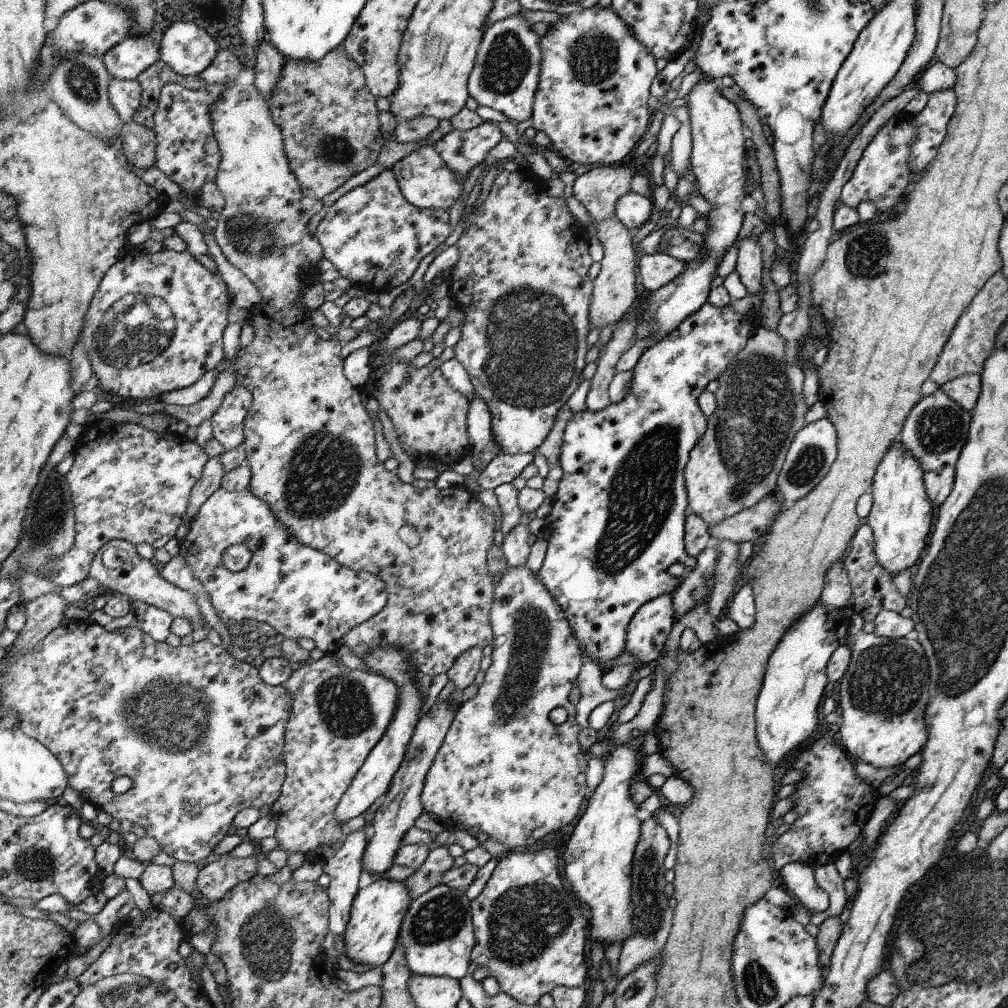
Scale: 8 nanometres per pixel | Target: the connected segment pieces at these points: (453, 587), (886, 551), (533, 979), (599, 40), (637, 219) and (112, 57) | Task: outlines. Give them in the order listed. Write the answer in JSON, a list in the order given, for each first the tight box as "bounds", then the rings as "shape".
[{"bounds":[211,84,496,678],"shape":[[[255,84],[225,86],[224,92],[215,105],[211,108],[212,126],[215,129],[216,142],[219,143],[222,160],[219,164],[218,176],[215,178],[218,190],[224,196],[225,205],[220,212],[216,227],[213,230],[214,238],[226,257],[226,260],[238,268],[244,276],[254,283],[260,292],[260,304],[249,308],[247,316],[248,324],[254,328],[254,340],[250,346],[242,348],[235,358],[236,364],[236,382],[235,386],[242,386],[252,392],[252,402],[246,418],[244,419],[244,440],[242,448],[246,452],[246,464],[252,469],[252,476],[249,489],[256,498],[264,499],[268,506],[275,511],[276,518],[288,527],[288,530],[295,535],[298,542],[304,543],[304,546],[315,547],[316,550],[324,551],[324,554],[331,555],[342,566],[347,566],[350,570],[366,570],[370,574],[380,575],[386,584],[388,598],[386,606],[375,617],[368,618],[355,626],[350,633],[343,637],[342,644],[348,646],[358,658],[366,658],[372,654],[372,650],[378,646],[396,646],[408,654],[410,664],[425,675],[434,678],[442,672],[447,673],[456,658],[470,650],[472,646],[484,648],[488,644],[493,644],[494,635],[490,626],[490,610],[494,602],[494,578],[490,574],[488,562],[488,550],[494,542],[494,523],[496,516],[490,507],[482,504],[478,499],[476,492],[468,492],[464,485],[453,485],[446,489],[438,489],[435,486],[426,489],[419,489],[409,483],[404,483],[398,478],[396,471],[388,471],[382,462],[376,458],[374,450],[374,428],[372,420],[362,404],[360,392],[352,386],[352,383],[344,376],[344,360],[338,356],[343,343],[337,340],[324,341],[314,330],[312,323],[311,310],[307,309],[302,303],[302,290],[314,282],[318,282],[318,268],[316,267],[322,260],[323,245],[316,238],[316,235],[310,234],[308,222],[316,212],[322,210],[322,201],[310,198],[300,190],[299,179],[296,178],[291,169],[290,159],[287,157],[286,144],[283,142],[283,131],[274,121],[274,115],[271,113],[270,104],[267,102],[263,92]]]},{"bounds":[865,440,932,577],"shape":[[[896,440],[876,469],[870,488],[873,505],[865,521],[874,533],[876,562],[893,577],[902,570],[914,570],[926,548],[932,528],[932,502],[924,488],[924,472],[920,462]]]},{"bounds":[471,845,588,1006],"shape":[[[550,845],[540,846],[534,852],[511,850],[498,860],[482,892],[472,901],[472,922],[475,945],[472,949],[471,962],[476,966],[488,968],[488,976],[494,976],[499,990],[524,1005],[536,1006],[538,1000],[558,988],[584,987],[586,974],[586,937],[588,921],[582,916],[580,902],[576,895],[564,888],[558,855]]]},{"bounds":[532,4,658,168],"shape":[[[596,4],[592,8],[584,8],[580,14],[563,19],[559,18],[556,23],[550,24],[546,34],[540,37],[540,56],[542,56],[542,60],[540,60],[540,82],[538,82],[536,94],[534,94],[532,127],[537,132],[545,132],[548,138],[550,138],[550,147],[552,150],[572,166],[584,164],[584,166],[592,168],[595,164],[610,166],[625,163],[647,134],[653,116],[653,110],[648,106],[648,98],[651,95],[650,88],[652,81],[656,74],[658,74],[658,70],[656,69],[656,58],[652,52],[644,44],[640,44],[636,40],[636,36],[632,34],[632,30],[628,30],[626,22],[614,12],[612,6],[604,8]]]},{"bounds":[614,191,656,233],"shape":[[[633,191],[618,198],[614,206],[614,216],[633,233],[652,218],[654,211],[656,209],[651,198]]]},{"bounds":[103,33,160,80],"shape":[[[150,33],[144,36],[127,36],[110,53],[103,56],[104,66],[111,78],[134,80],[137,76],[160,60],[159,36],[155,39]]]}]

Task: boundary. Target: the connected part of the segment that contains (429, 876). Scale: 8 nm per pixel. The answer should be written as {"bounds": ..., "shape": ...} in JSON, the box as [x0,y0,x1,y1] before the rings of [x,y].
{"bounds":[404,843,454,900],"shape":[[[441,843],[437,848],[431,847],[426,862],[416,872],[404,880],[410,888],[412,900],[426,894],[432,887],[442,884],[442,876],[450,870],[454,858],[451,858],[448,847]]]}

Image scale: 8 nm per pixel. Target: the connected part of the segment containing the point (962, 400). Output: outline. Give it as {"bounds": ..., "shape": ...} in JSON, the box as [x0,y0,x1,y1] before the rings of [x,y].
{"bounds":[940,373,981,413],"shape":[[[968,373],[944,383],[940,388],[948,395],[948,398],[972,413],[980,398],[981,386],[981,375]]]}

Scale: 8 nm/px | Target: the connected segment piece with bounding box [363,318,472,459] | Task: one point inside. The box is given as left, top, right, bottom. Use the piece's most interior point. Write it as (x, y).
(428, 413)

